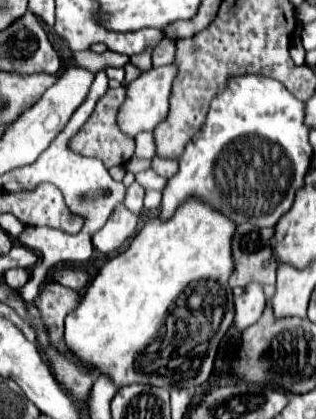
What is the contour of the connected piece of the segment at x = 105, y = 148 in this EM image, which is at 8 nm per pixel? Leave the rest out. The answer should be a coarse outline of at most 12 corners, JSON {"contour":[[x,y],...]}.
{"contour":[[108,89],[68,147],[106,169],[134,155],[118,127],[126,89]]}

